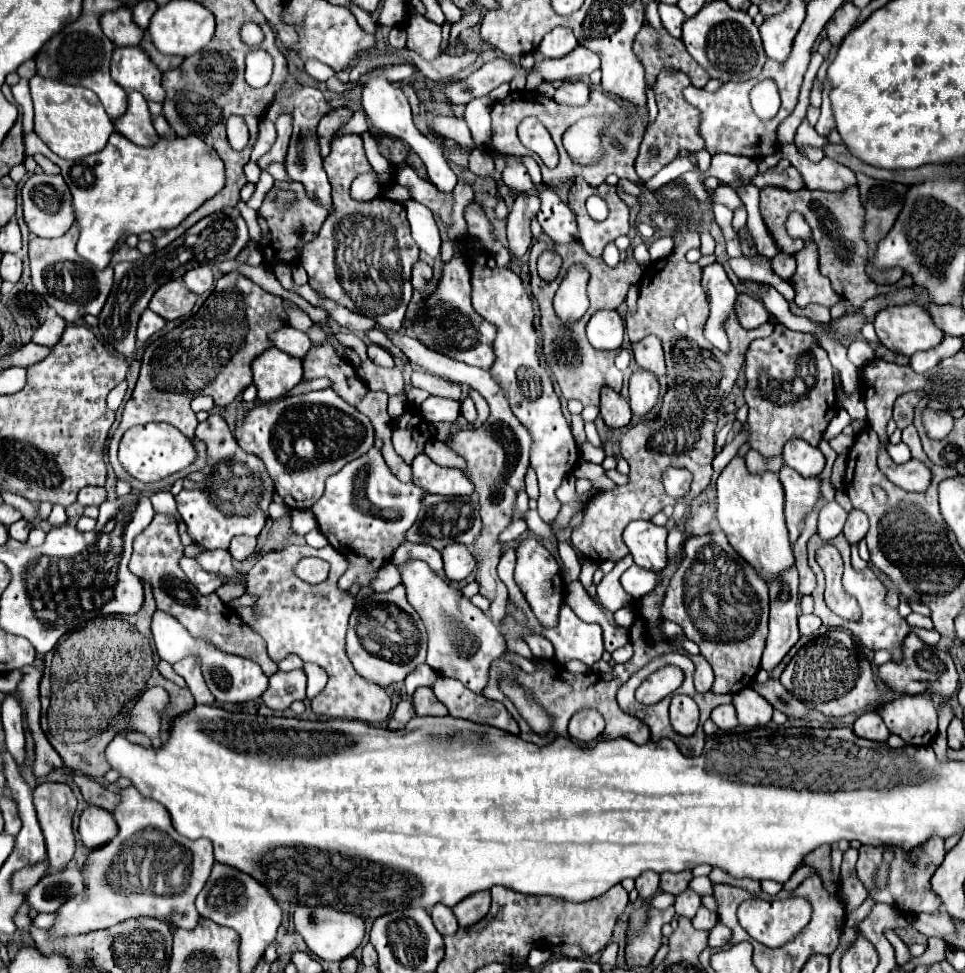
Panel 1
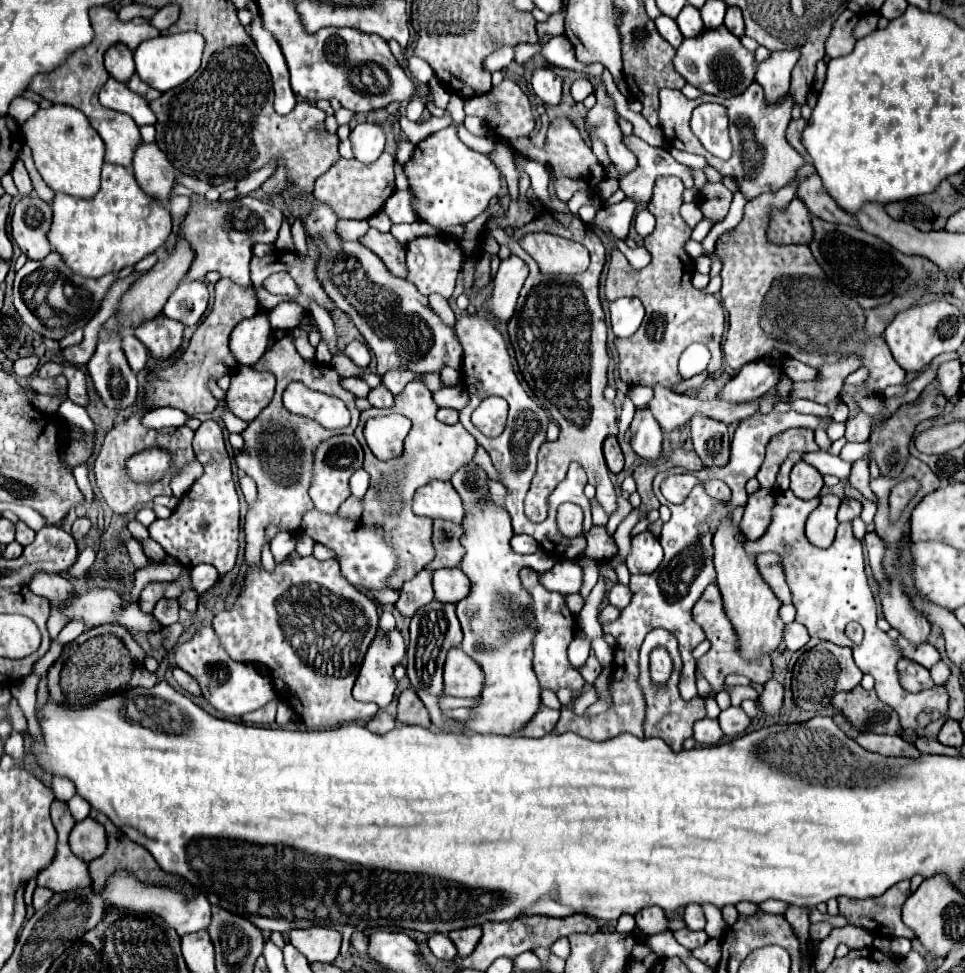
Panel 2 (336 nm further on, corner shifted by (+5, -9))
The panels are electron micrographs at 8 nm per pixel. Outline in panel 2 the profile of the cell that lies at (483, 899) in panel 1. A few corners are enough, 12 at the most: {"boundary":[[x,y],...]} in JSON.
{"boundary":[[470,926],[448,936],[458,956],[468,956],[480,940],[482,928]]}

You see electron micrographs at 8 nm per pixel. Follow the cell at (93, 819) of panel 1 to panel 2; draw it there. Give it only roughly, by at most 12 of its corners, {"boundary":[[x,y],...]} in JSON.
{"boundary":[[92,818],[76,822],[70,848],[84,862],[102,856],[104,826]]}

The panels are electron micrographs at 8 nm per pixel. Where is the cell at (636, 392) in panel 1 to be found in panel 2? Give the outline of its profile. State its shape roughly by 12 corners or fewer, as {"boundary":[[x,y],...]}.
{"boundary":[[650,408],[630,424],[632,448],[646,460],[662,452],[662,428]]}

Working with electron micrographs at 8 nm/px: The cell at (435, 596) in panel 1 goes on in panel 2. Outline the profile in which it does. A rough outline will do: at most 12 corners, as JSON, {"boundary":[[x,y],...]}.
{"boundary":[[460,646],[444,664],[444,694],[476,698],[484,670]]}

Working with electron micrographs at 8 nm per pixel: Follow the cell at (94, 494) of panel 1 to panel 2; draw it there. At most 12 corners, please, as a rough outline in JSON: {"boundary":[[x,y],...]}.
{"boundary":[[76,518],[72,524],[72,536],[82,542],[90,530],[88,518]]}

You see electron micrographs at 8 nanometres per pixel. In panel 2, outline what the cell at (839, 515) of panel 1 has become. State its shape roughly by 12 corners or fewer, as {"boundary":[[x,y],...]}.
{"boundary":[[820,496],[808,516],[806,538],[828,548],[836,534],[840,498]]}

